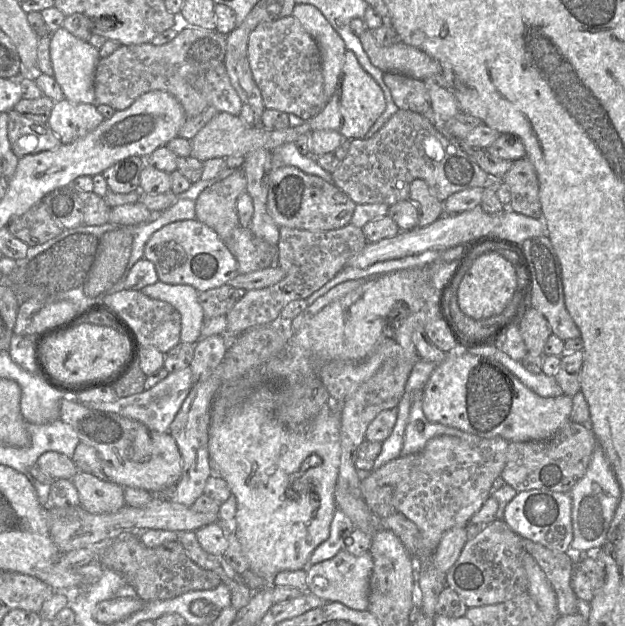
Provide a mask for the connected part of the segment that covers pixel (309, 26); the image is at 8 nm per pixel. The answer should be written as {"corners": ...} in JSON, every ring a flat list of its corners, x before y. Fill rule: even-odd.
{"corners":[[299,3,292,10,303,29,319,46,324,78,325,105,331,98,342,69,345,43,322,12,311,4]]}

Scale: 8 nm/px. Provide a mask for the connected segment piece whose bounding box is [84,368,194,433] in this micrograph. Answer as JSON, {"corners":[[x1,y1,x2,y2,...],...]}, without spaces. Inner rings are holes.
{"corners":[[190,368,169,373,164,380,150,390,138,395,118,398,114,402,84,404,89,408,113,412,122,417,143,423,149,430,158,433,168,433,169,428,178,414,182,404,189,395,193,384,193,374]]}

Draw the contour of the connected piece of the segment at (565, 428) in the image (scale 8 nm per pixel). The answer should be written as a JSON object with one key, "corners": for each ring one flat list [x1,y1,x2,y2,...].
{"corners":[[567,421,546,440,509,442,500,478,518,493,531,490,569,493,585,475,596,444,592,430,582,424]]}

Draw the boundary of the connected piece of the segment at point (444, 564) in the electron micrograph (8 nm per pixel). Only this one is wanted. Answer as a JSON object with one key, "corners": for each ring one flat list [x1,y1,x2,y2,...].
{"corners":[[455,527,447,531,432,555,433,566,446,575,459,558,467,541,466,527]]}

